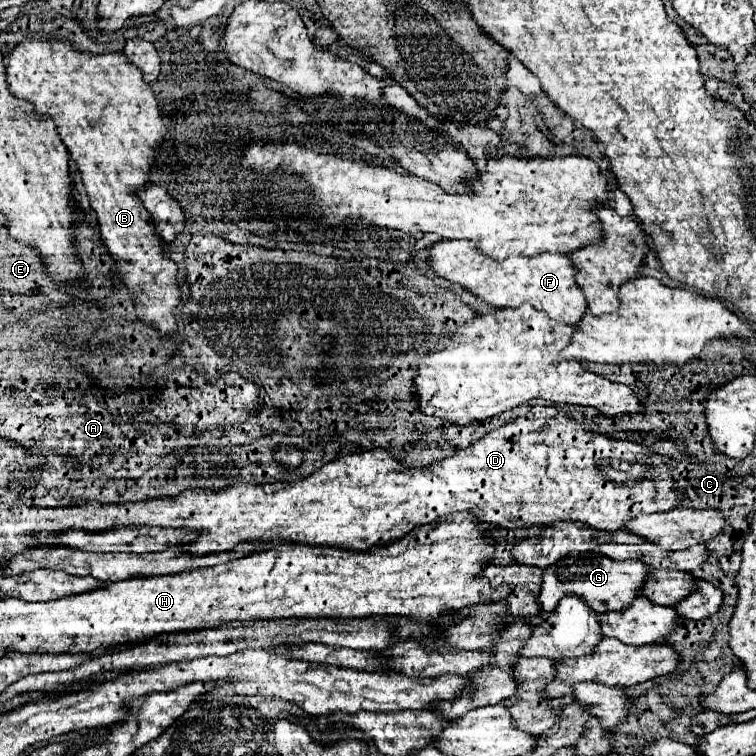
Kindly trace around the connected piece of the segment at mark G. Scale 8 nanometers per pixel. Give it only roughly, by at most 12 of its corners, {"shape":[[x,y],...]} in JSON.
{"shape":[[595,551],[543,571],[539,607],[583,597],[595,613],[623,611],[651,567]]}

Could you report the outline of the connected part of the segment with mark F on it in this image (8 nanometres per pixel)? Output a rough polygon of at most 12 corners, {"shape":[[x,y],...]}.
{"shape":[[469,241],[433,245],[431,267],[493,307],[587,313],[569,255],[497,261]]}

